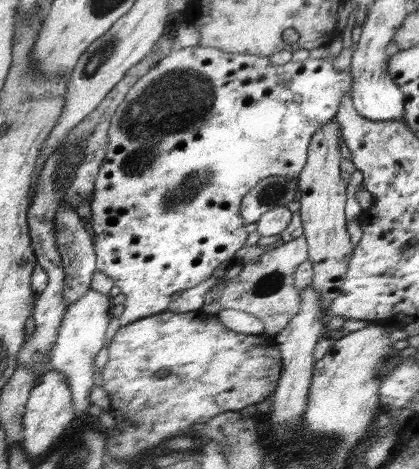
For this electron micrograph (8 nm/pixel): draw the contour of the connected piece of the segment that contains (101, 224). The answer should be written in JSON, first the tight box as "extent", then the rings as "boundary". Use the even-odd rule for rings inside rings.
{"extent":[90,45,354,327],"boundary":[[[200,45],[188,48],[173,49],[163,57],[150,72],[146,72],[127,93],[126,99],[119,105],[118,111],[112,116],[112,149],[108,152],[108,161],[104,169],[100,168],[100,181],[95,181],[96,197],[90,200],[92,209],[91,227],[96,237],[96,254],[99,255],[99,270],[114,280],[126,295],[124,312],[119,317],[120,327],[126,327],[134,321],[143,320],[164,313],[170,303],[170,295],[174,291],[186,291],[196,285],[208,281],[214,271],[228,259],[236,255],[240,247],[246,246],[247,229],[244,229],[242,217],[243,198],[251,192],[260,180],[270,176],[288,176],[298,179],[303,171],[308,157],[311,141],[315,133],[334,119],[342,105],[343,97],[350,96],[354,85],[354,73],[351,69],[336,70],[331,60],[312,58],[304,61],[287,61],[284,65],[276,65],[270,57],[248,55],[241,53],[224,53],[221,49],[202,47]]]}

